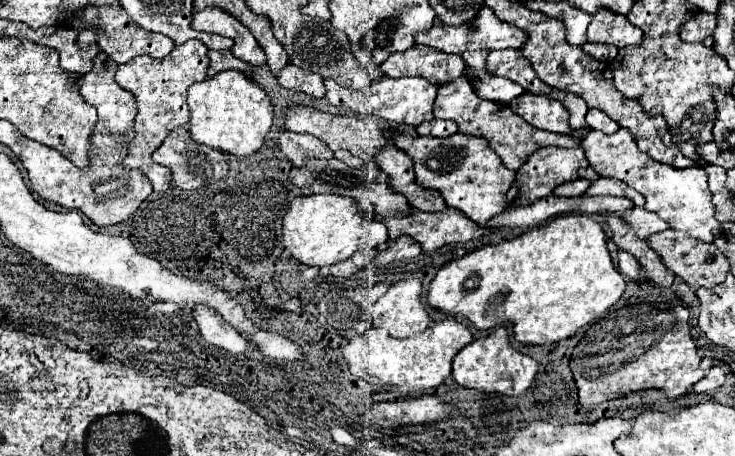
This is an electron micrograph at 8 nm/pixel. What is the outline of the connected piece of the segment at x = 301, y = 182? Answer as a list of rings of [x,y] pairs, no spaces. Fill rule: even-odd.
[[[308,158],[302,168],[292,168],[290,170],[290,180],[294,186],[308,190],[312,194],[338,194],[338,196],[348,196],[356,202],[358,208],[364,212],[374,212],[374,214],[390,214],[390,212],[402,212],[402,208],[412,208],[406,204],[404,196],[398,196],[398,192],[390,192],[390,184],[386,184],[386,174],[378,166],[366,166],[366,168],[350,168],[342,164],[336,158],[330,160],[314,160]]]

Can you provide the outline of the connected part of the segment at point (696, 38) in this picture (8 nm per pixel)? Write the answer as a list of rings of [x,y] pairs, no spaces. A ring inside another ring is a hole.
[[[698,12],[692,20],[680,26],[680,38],[684,42],[702,42],[704,38],[712,36],[716,28],[716,14]]]

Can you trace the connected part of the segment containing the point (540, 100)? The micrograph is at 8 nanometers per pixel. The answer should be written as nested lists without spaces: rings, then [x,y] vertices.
[[[524,92],[524,94],[520,94],[510,104],[510,108],[518,116],[522,116],[528,124],[532,124],[534,128],[548,130],[548,132],[558,132],[558,134],[568,134],[568,136],[576,136],[578,140],[584,140],[584,136],[588,134],[588,128],[582,128],[578,132],[570,128],[566,110],[554,98],[534,96],[534,94]]]

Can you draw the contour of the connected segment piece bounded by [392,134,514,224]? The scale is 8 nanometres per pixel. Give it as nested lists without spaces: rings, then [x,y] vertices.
[[[454,134],[448,138],[394,136],[392,142],[414,160],[416,182],[424,188],[438,190],[446,204],[458,208],[470,220],[484,224],[484,220],[490,220],[506,208],[506,192],[514,182],[514,172],[502,164],[500,156],[486,144],[486,140]]]

